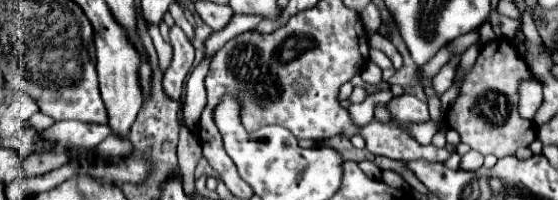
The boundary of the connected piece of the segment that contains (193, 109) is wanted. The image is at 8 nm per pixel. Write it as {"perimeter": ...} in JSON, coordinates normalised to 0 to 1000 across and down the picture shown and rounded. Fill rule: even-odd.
{"perimeter":[[[378,285],[360,305],[339,375],[335,395],[335,435],[332,435],[332,625],[349,665],[353,655],[353,615],[357,615],[357,575],[360,575],[360,545],[367,535],[367,375],[371,375],[371,345],[375,345],[375,315],[378,315]]]}

